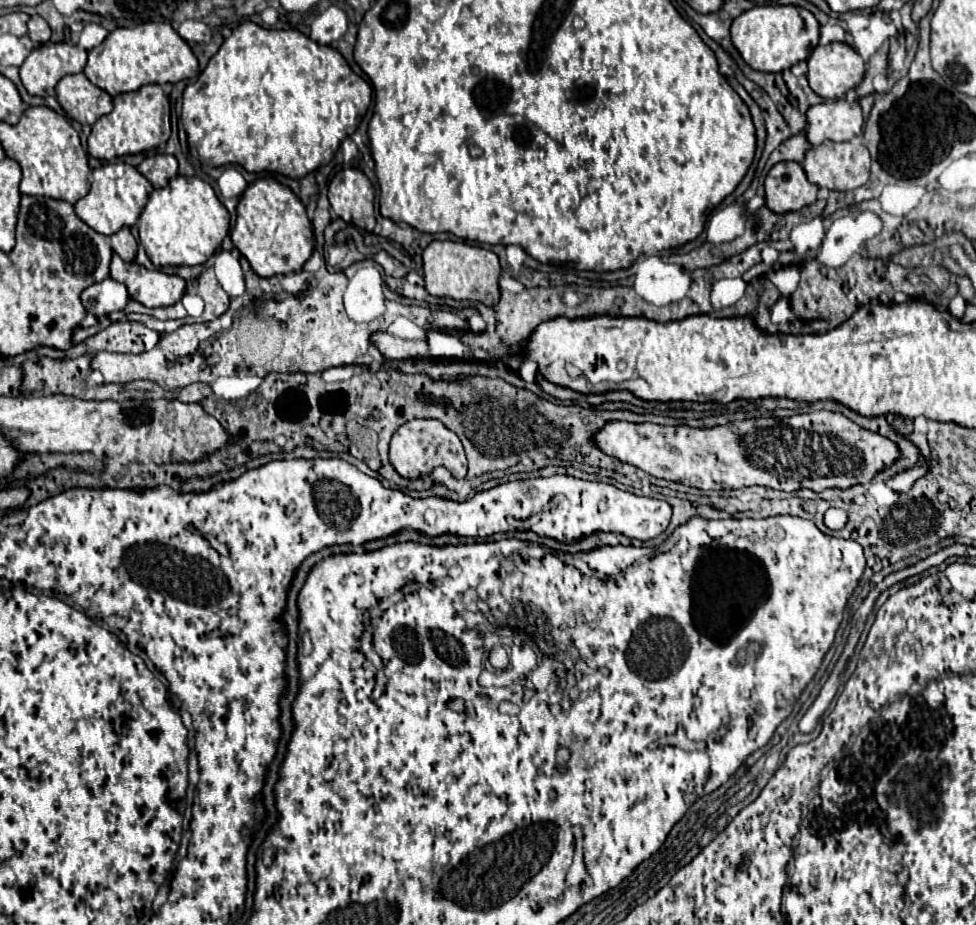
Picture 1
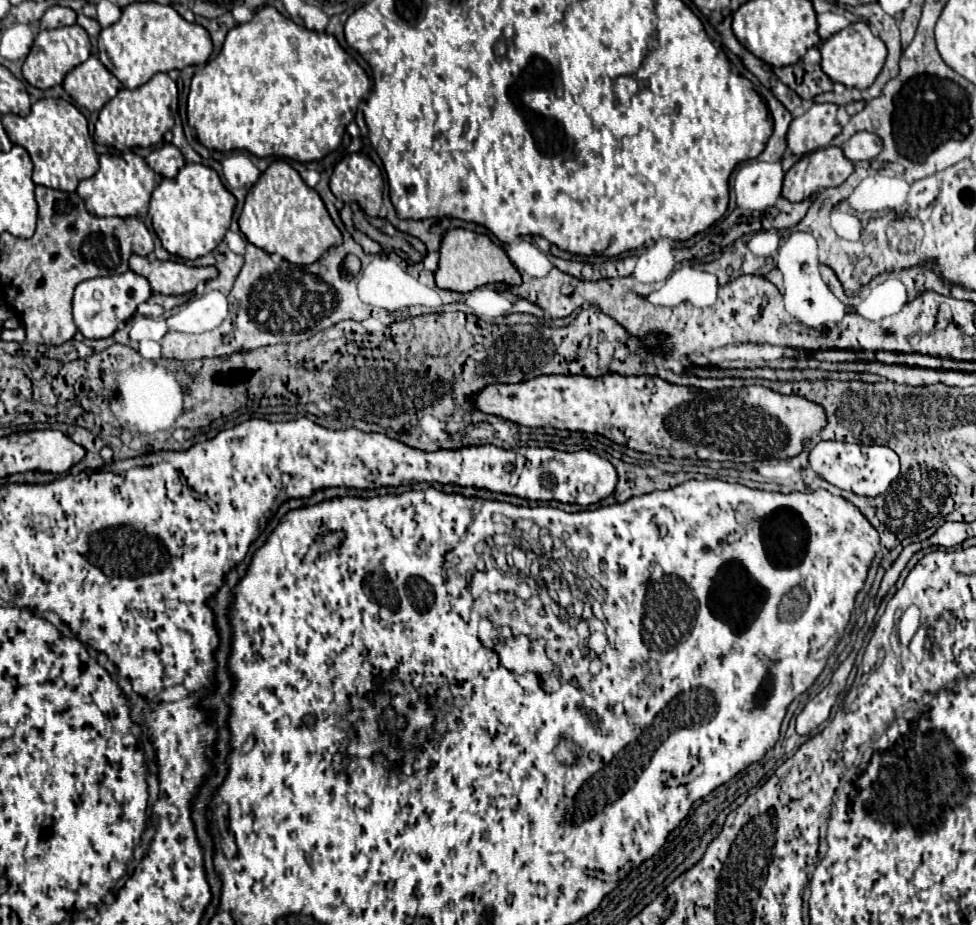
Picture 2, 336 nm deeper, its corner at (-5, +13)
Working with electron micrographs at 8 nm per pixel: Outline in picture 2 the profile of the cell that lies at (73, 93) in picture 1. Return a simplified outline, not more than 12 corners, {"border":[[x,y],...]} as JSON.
{"border":[[92,55],[70,71],[64,91],[100,111],[120,81]]}

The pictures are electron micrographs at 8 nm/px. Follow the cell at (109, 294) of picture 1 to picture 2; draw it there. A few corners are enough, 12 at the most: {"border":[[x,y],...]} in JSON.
{"border":[[146,277],[82,281],[74,323],[86,339],[114,335],[152,287]]}

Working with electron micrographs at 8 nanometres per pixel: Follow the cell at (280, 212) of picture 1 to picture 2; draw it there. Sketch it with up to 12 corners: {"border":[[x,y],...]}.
{"border":[[286,161],[248,191],[250,243],[310,265],[342,243],[320,195]]}

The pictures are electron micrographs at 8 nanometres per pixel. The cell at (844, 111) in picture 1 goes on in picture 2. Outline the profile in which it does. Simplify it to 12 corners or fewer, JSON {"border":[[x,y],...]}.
{"border":[[814,103],[794,117],[788,149],[802,157],[828,147],[842,131],[838,107]]}

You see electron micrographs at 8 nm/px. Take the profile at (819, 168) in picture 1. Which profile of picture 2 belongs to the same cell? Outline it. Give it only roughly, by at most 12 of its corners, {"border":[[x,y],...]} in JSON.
{"border":[[860,131],[842,145],[850,161],[874,159],[882,151],[876,133]]}

